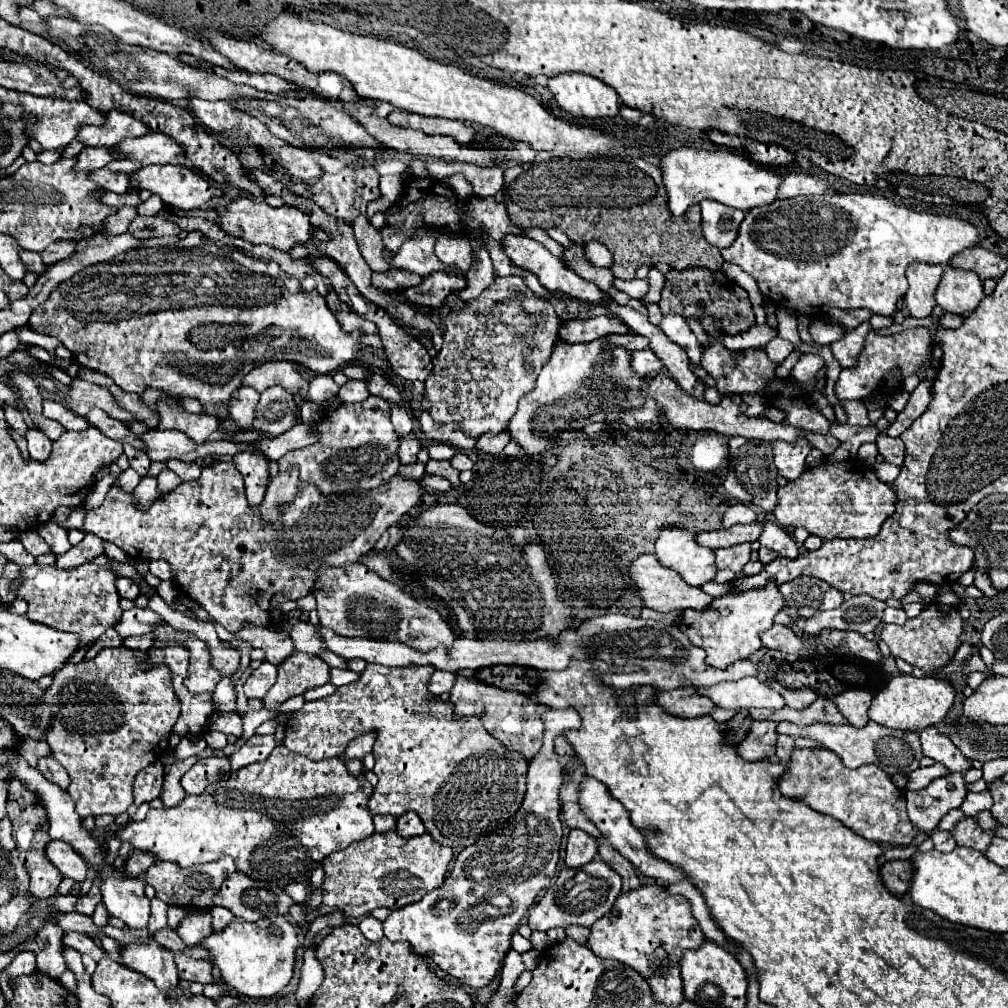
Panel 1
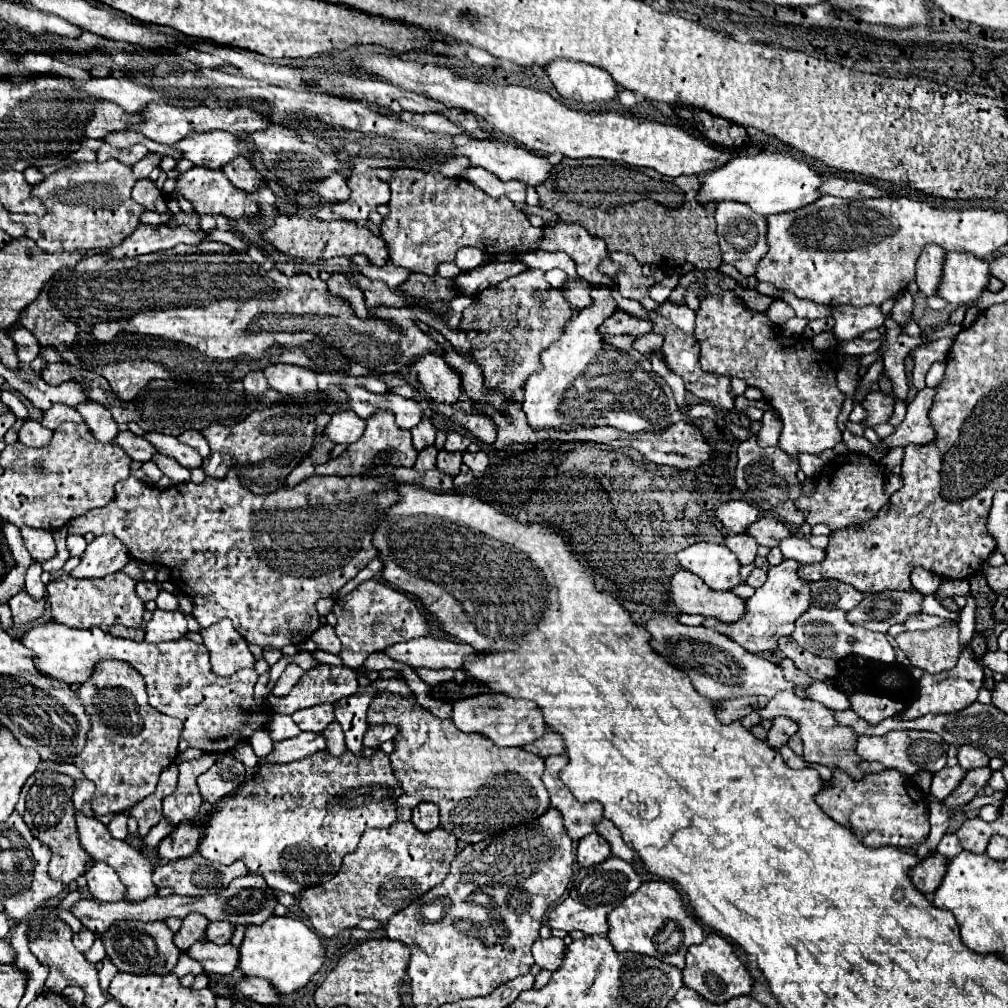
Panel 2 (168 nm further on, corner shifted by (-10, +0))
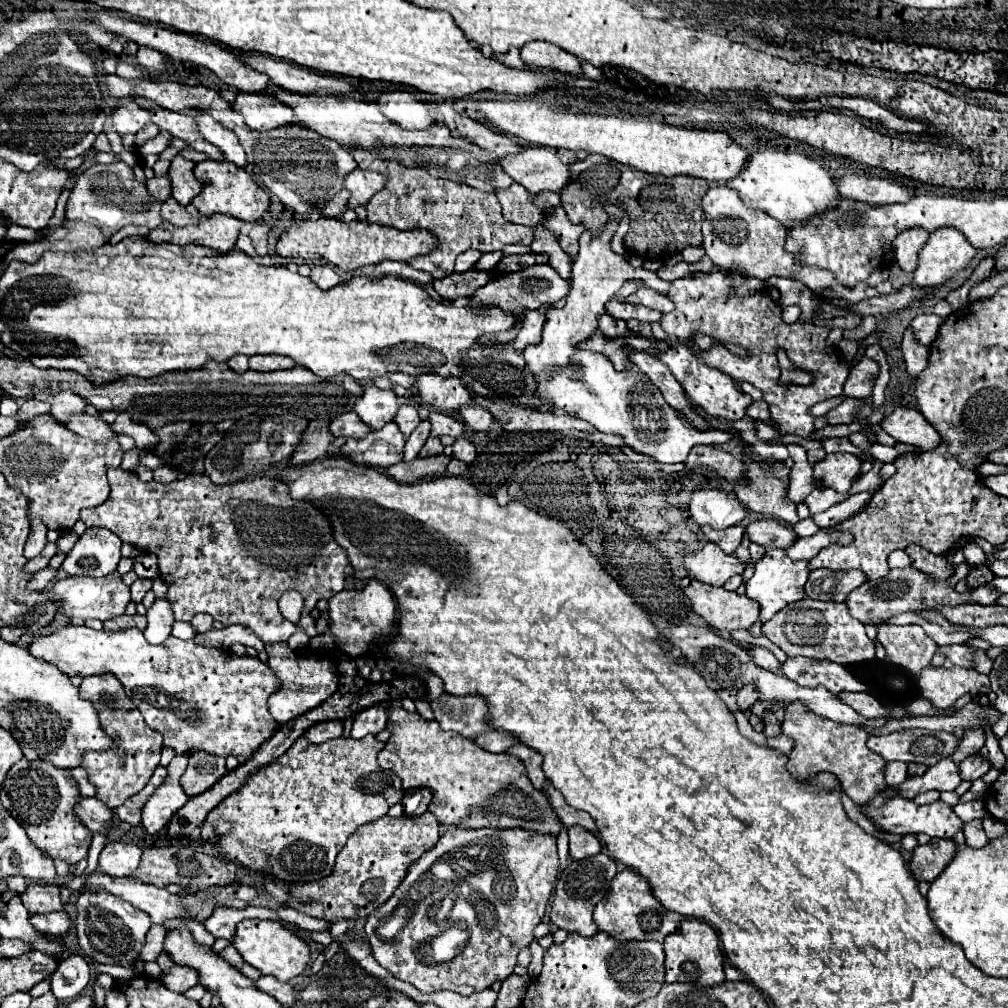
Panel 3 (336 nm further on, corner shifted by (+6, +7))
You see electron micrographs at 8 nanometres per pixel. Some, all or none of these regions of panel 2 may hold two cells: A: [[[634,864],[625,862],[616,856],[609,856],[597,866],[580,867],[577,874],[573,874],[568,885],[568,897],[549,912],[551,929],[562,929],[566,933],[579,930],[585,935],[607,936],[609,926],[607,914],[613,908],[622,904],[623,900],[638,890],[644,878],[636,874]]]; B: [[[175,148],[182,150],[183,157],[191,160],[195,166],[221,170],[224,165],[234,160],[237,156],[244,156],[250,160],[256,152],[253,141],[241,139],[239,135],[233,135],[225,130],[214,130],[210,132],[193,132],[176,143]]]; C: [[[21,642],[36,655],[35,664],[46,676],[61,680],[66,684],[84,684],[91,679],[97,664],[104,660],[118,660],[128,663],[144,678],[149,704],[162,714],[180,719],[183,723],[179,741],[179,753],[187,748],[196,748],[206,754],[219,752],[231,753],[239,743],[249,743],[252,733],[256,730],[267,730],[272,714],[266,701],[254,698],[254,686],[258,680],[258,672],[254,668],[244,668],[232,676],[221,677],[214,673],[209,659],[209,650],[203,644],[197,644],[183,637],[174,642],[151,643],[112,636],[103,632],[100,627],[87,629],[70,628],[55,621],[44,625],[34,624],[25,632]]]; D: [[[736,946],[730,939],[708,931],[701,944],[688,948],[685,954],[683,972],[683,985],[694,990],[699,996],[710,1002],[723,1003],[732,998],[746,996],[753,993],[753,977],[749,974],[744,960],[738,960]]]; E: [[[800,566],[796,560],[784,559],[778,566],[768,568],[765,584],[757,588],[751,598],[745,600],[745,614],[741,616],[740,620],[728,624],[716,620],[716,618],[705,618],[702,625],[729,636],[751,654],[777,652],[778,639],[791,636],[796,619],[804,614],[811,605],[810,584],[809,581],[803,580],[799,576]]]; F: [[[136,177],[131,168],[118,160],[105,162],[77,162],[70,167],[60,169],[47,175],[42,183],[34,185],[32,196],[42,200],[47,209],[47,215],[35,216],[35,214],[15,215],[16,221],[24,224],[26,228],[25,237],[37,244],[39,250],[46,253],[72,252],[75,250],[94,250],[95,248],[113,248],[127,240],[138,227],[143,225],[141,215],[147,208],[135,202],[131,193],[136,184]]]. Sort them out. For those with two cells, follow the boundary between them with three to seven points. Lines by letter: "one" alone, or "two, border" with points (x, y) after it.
A: one
B: one
C: one
D: one
E: one
F: one

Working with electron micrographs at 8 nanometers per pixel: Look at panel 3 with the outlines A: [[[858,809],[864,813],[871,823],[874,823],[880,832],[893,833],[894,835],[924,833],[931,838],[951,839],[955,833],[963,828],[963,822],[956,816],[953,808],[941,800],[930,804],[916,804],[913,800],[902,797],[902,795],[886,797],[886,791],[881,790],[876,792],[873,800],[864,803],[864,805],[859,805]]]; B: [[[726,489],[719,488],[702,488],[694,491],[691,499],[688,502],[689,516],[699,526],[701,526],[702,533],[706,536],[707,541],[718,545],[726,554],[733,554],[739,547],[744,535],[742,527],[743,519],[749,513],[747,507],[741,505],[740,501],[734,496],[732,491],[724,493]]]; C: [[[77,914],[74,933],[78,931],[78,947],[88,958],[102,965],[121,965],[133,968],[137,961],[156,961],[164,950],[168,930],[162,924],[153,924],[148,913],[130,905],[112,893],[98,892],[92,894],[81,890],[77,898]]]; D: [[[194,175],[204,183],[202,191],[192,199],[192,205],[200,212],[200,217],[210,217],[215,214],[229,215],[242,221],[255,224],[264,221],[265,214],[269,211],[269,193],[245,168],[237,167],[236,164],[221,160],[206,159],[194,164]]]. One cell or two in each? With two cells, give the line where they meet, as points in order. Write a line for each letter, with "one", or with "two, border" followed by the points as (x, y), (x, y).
A: one
B: two, border (700, 525), (709, 524), (717, 529), (736, 524), (740, 525)
C: two, border (152, 923), (147, 930), (146, 939), (139, 953), (140, 959)
D: one

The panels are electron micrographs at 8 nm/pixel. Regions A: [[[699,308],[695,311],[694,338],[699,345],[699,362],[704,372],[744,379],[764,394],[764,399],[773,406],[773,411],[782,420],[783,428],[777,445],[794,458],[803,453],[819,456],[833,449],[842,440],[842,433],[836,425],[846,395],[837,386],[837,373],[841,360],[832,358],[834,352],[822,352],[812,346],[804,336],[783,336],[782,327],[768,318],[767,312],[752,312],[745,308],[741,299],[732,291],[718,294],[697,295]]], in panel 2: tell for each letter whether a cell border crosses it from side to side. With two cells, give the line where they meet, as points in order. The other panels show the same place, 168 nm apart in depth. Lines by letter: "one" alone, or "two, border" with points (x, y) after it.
A: one

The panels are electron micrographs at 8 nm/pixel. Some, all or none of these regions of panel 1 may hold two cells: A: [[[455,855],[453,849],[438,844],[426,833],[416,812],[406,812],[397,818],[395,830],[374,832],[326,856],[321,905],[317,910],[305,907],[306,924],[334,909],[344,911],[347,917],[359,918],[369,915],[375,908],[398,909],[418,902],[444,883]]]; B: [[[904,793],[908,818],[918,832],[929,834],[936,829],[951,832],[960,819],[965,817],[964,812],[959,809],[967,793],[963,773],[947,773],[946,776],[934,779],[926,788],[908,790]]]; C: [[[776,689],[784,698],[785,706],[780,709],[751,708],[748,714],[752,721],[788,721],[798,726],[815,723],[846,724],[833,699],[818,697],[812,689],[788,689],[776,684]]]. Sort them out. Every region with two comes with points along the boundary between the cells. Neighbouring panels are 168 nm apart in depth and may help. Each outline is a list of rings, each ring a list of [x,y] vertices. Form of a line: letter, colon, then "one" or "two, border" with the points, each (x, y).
A: two, border (395, 830), (404, 838), (425, 833)
B: two, border (958, 808), (950, 810), (939, 821), (938, 828)
C: two, border (819, 697), (801, 710), (794, 709), (788, 705), (785, 706)

